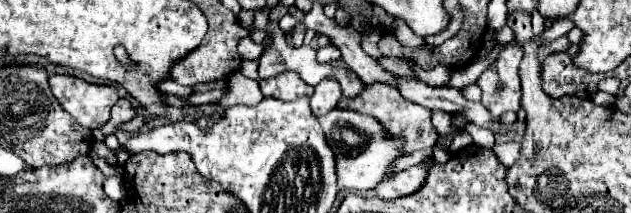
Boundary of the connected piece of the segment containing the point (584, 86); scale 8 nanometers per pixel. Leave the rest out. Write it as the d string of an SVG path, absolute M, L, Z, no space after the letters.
M566 52L552 54L542 62L542 88L550 98L592 98L598 92L598 82L602 78L606 78L606 74L590 74L588 70L574 66L572 56Z

